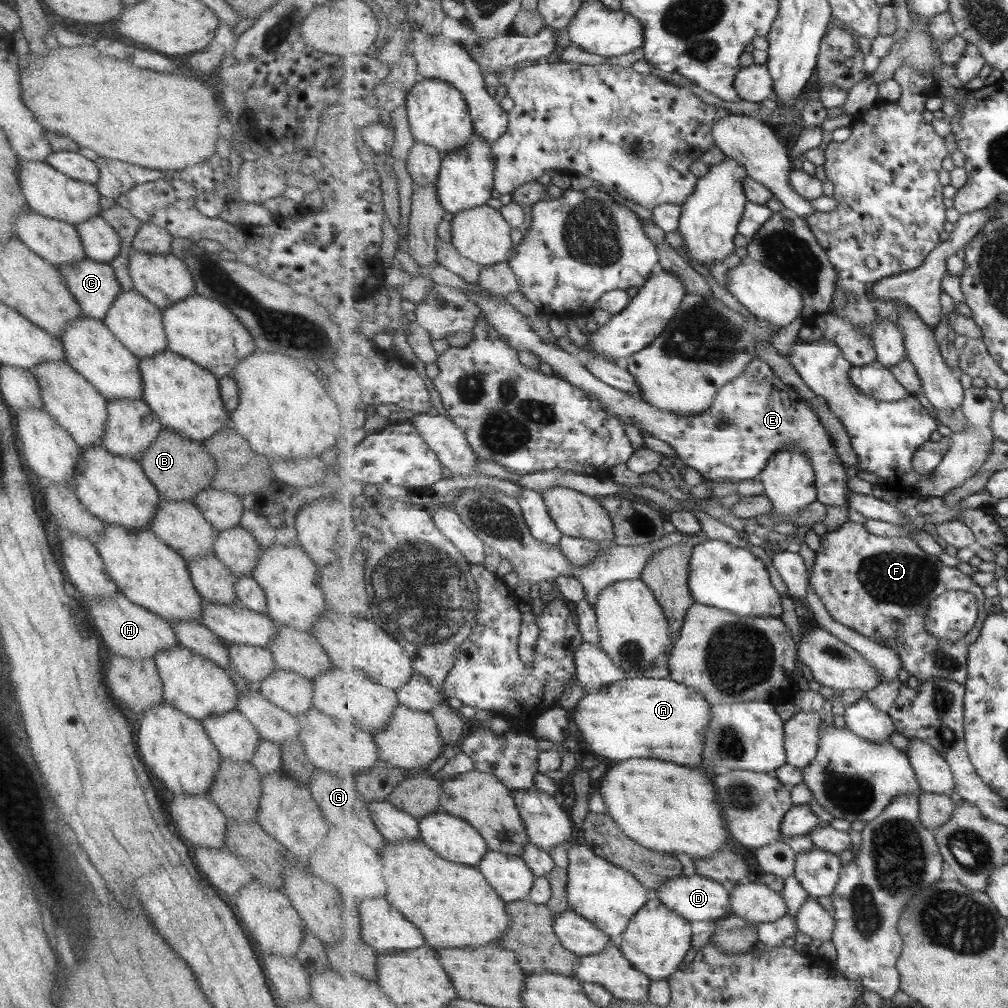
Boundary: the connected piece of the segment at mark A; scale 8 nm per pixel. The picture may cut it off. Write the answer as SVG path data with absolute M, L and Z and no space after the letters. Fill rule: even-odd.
M648 676L628 677L615 684L602 687L599 692L584 693L571 711L573 729L593 754L611 758L611 760L629 760L629 758L659 758L671 760L675 764L683 764L689 768L697 768L703 764L703 752L707 742L707 726L711 715L710 702L702 692L695 692L694 688L681 684L671 678L654 679Z

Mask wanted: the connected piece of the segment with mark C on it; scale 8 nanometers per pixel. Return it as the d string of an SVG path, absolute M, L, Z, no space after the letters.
M85 257L79 262L73 262L73 264L57 266L57 271L63 275L63 282L79 305L79 310L83 311L84 316L95 320L102 320L108 306L111 306L115 296L122 290L113 274L113 267L108 263L95 262L95 260Z

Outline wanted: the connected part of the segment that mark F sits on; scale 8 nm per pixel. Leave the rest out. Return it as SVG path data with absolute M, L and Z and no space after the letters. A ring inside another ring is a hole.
M851 521L845 522L840 530L833 531L827 532L821 537L821 549L816 553L815 564L810 574L810 585L830 616L848 628L893 649L901 660L902 668L909 675L916 677L920 683L943 678L944 680L955 680L965 685L968 680L968 658L971 645L975 640L979 640L983 624L990 615L985 610L985 594L983 594L982 586L977 585L971 576L965 576L961 570L952 568L944 564L937 556L924 552L912 538L876 536L864 524ZM959 588L969 590L972 594L979 596L977 622L973 626L973 630L957 642L935 638L931 632L927 631L927 624L925 624L927 610L933 600L936 600L941 594L951 590L959 590ZM887 618L897 620L897 624L901 626L901 633L895 639L880 640L877 628Z

